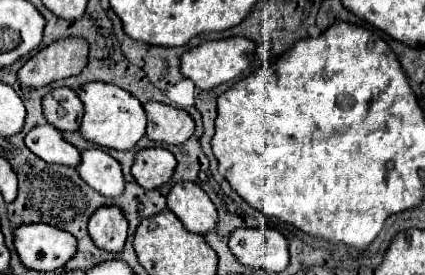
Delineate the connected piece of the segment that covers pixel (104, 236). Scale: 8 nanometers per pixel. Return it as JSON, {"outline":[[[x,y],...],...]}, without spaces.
{"outline":[[[99,207],[89,219],[93,243],[109,253],[121,253],[127,239],[127,221],[117,207]]]}

